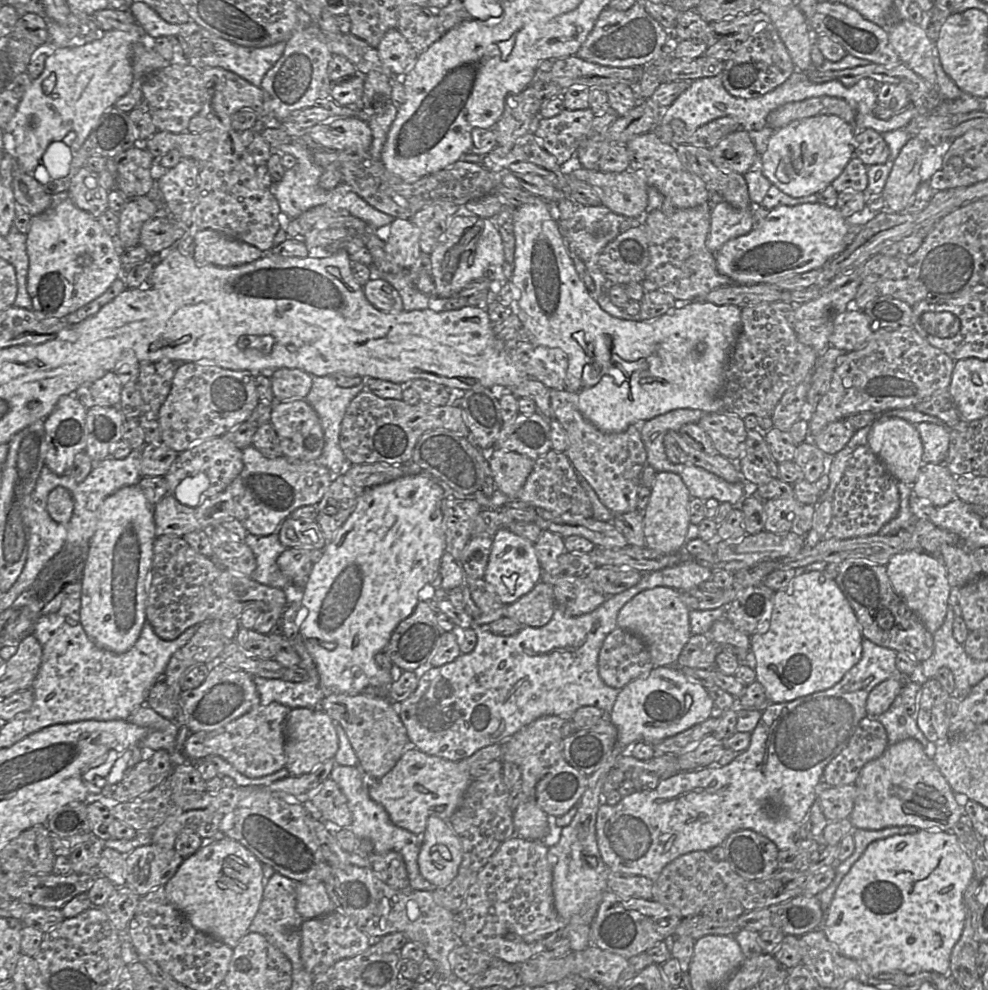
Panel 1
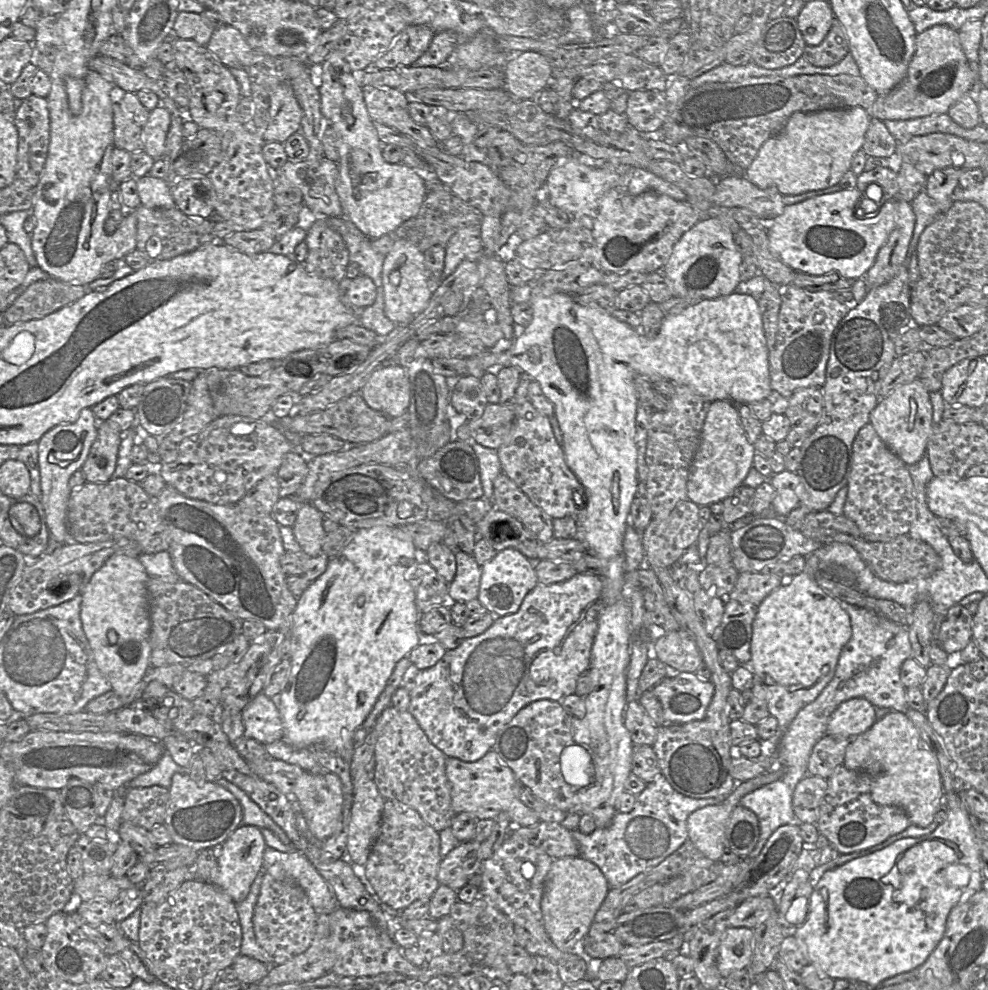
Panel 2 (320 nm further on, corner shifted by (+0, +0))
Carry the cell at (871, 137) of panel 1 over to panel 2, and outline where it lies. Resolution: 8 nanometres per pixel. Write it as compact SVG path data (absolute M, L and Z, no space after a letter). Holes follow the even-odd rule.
M871 117L861 149L867 156L896 159L897 141L883 121Z

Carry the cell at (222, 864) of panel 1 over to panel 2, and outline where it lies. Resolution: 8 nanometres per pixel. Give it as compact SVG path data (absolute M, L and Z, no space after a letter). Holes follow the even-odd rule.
M241 825L217 850L217 876L210 882L226 892L238 904L243 901L257 874L264 869L266 843L261 830L256 826Z

